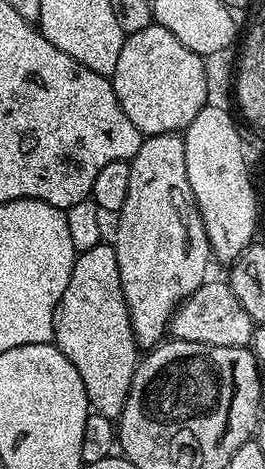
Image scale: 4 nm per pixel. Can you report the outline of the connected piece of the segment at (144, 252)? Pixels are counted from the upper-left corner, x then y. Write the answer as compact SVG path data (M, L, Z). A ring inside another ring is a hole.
M154 133L141 142L139 151L129 162L131 183L127 183L127 203L116 214L119 277L129 308L129 318L138 346L161 344L182 301L192 295L207 280L205 272L211 262L211 250L191 183L187 183L187 155L184 136L175 133Z

